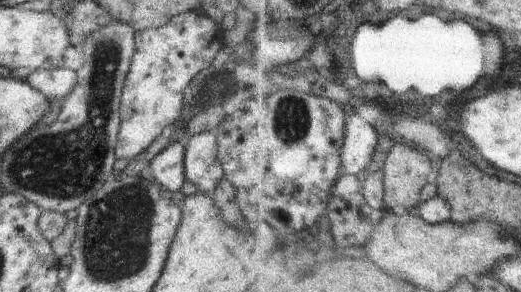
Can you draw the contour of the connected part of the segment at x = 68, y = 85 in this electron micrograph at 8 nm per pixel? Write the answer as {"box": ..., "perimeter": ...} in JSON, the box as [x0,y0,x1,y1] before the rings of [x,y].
{"box":[18,67,77,98],"perimeter":[[[58,67],[18,73],[36,92],[49,98],[66,98],[76,86],[77,74],[70,69]]]}

